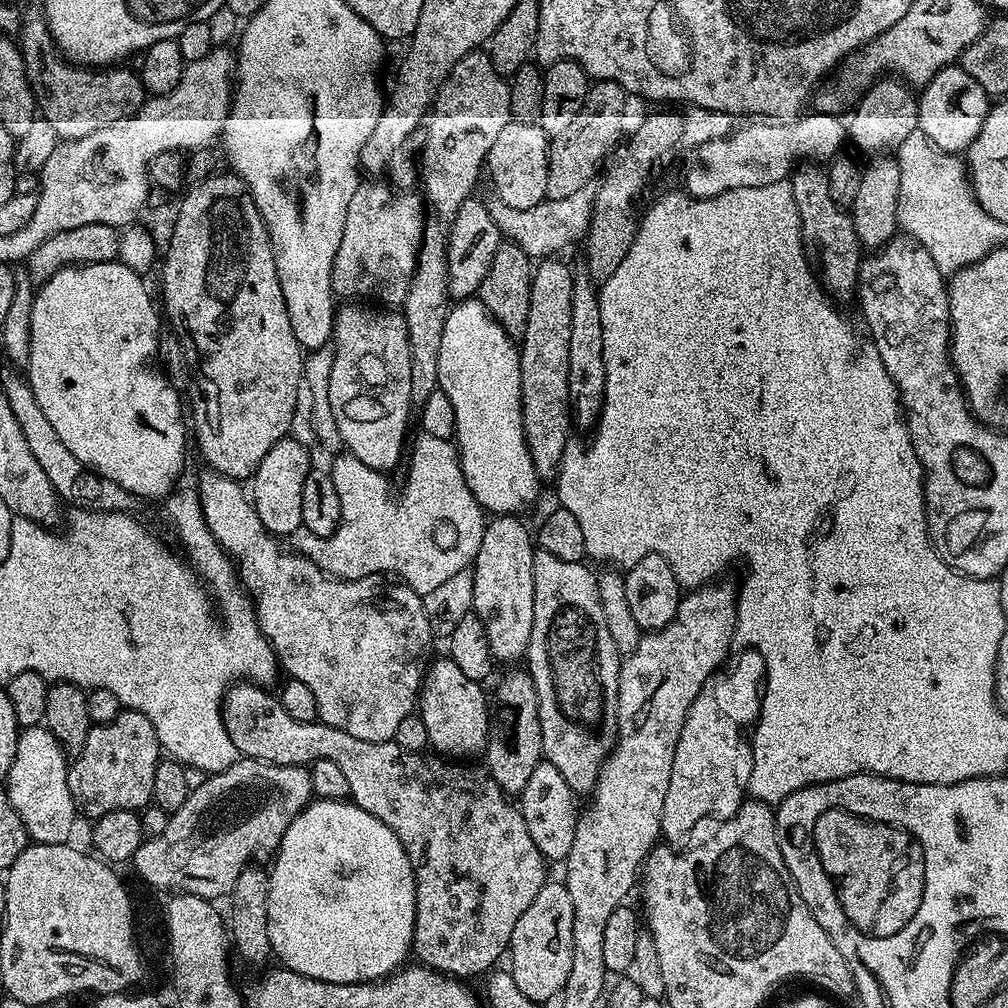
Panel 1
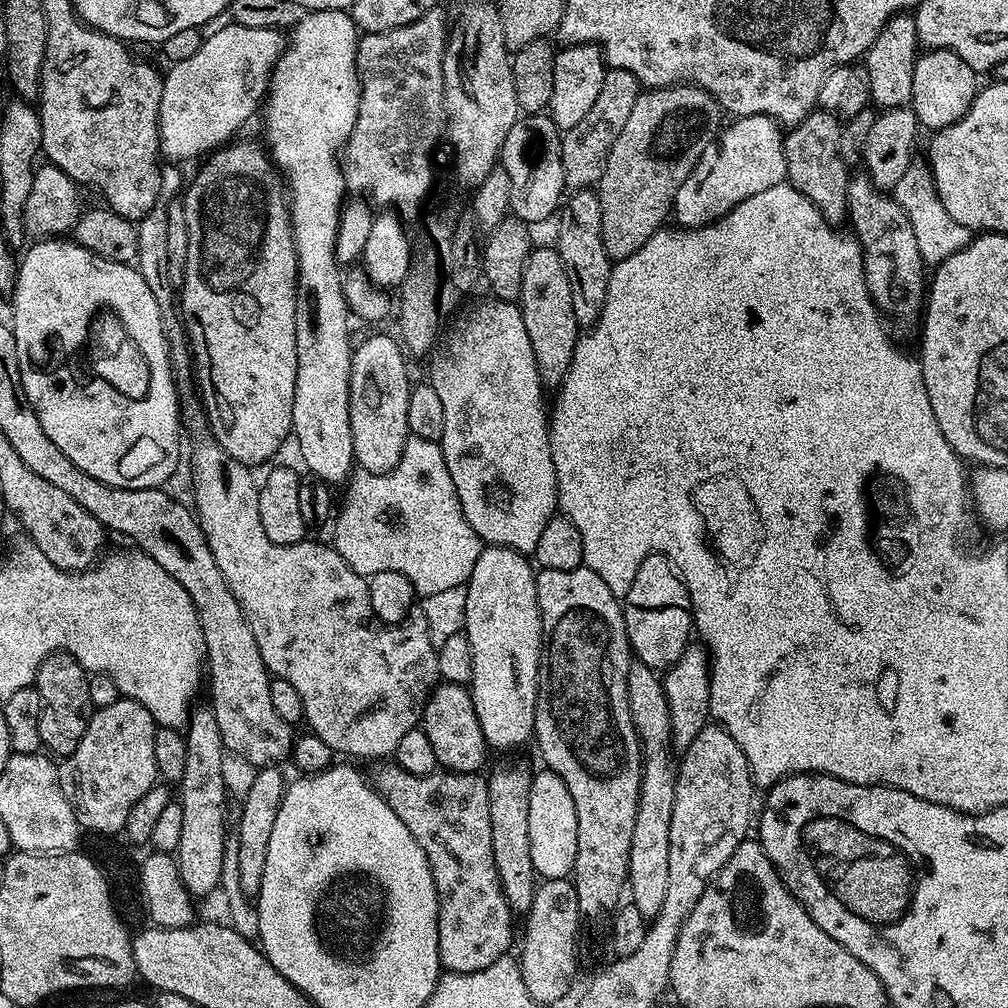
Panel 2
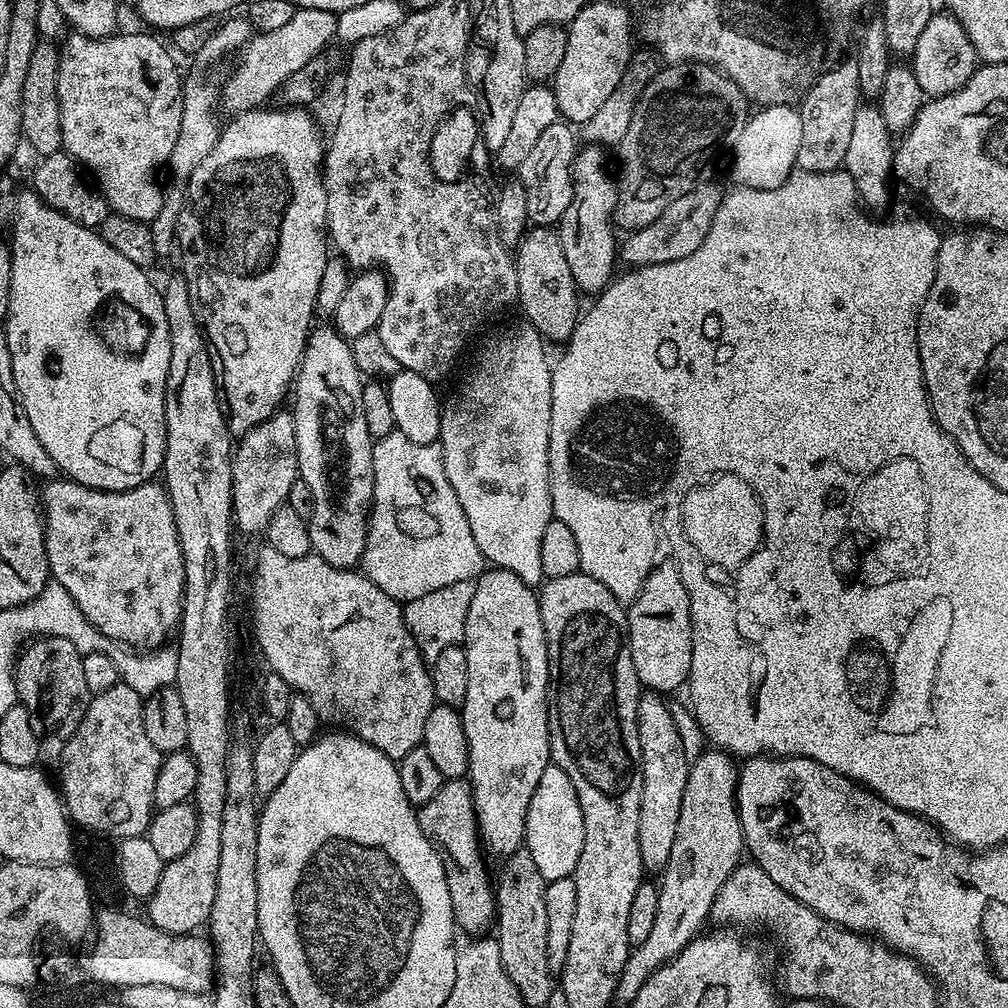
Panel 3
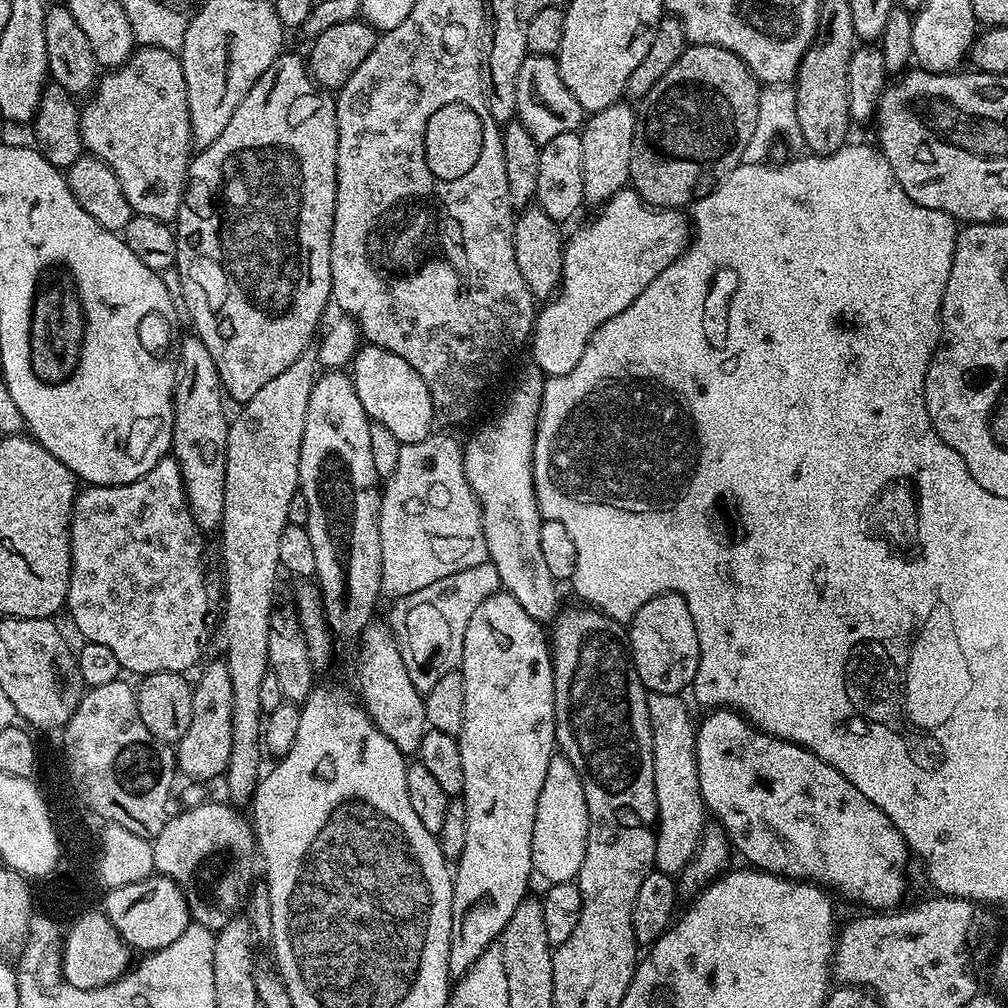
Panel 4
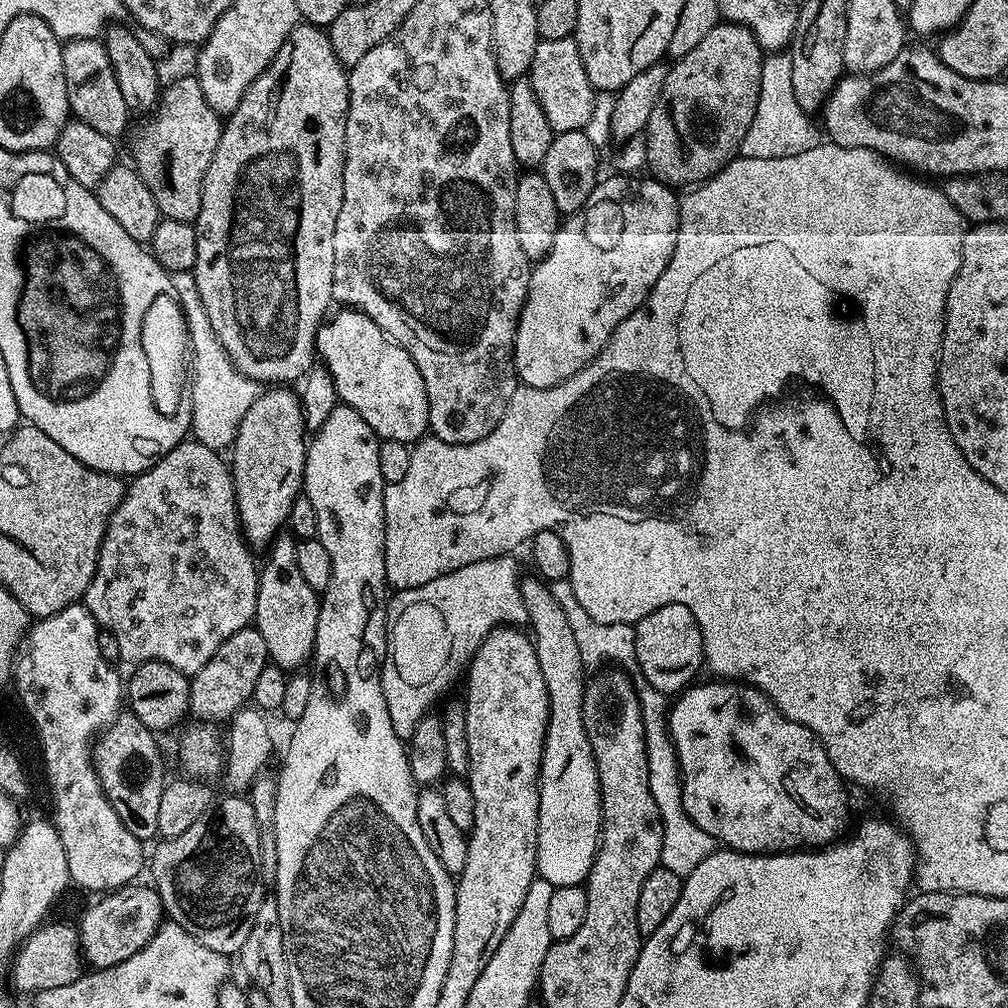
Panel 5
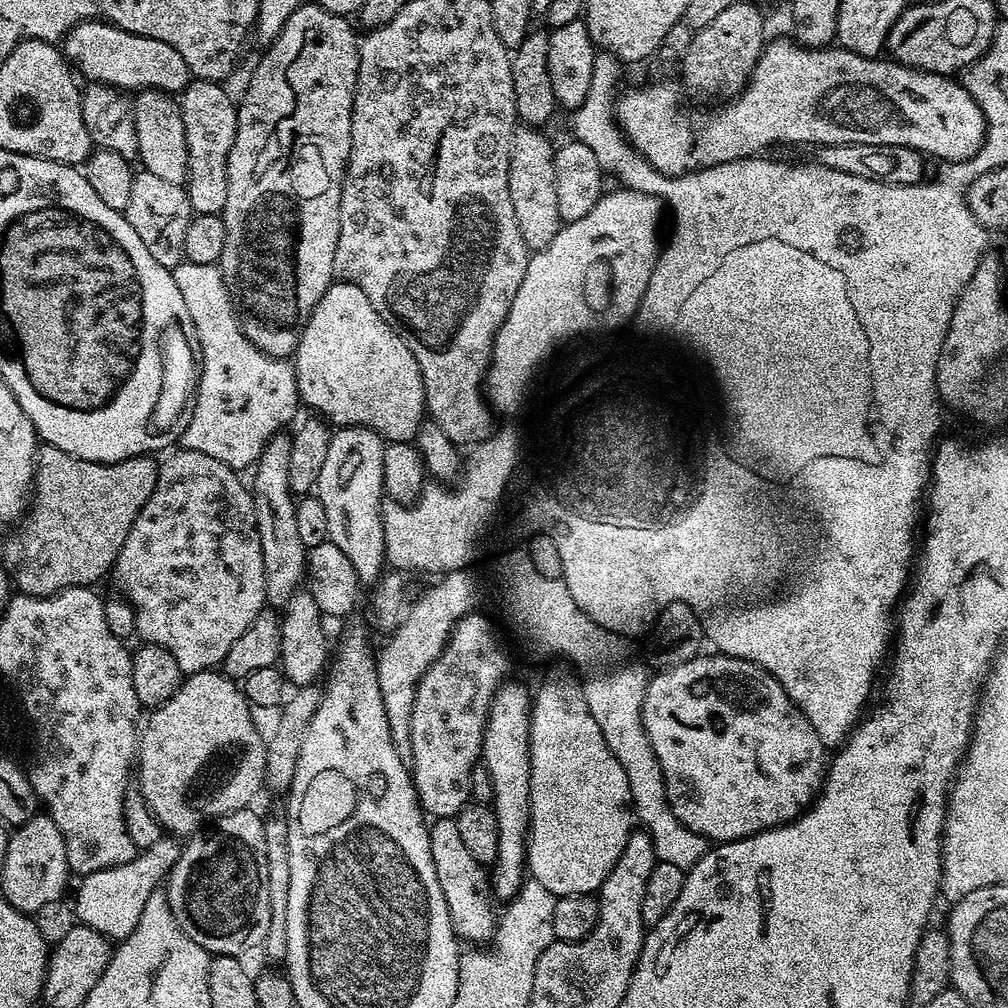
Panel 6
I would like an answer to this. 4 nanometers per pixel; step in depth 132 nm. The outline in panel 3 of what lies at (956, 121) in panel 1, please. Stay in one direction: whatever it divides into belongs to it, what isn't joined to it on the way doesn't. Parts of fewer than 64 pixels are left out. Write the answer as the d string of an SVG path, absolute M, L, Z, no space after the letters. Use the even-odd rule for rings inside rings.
M934 14L930 22L926 22L926 30L922 30L922 38L918 38L918 46L914 46L910 57L910 67L914 70L914 78L918 78L918 86L922 86L925 97L950 96L975 74L978 57L966 30L951 14Z

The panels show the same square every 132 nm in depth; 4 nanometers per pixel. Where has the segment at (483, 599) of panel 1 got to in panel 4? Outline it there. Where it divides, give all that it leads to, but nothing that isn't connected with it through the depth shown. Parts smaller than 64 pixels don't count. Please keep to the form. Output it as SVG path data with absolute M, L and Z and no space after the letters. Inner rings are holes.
M506 591L495 592L478 610L474 610L470 623L466 625L466 642L462 642L462 658L458 671L466 682L466 719L462 722L462 730L458 737L462 754L462 771L464 772L464 794L462 803L466 810L466 846L460 852L454 864L452 881L452 933L450 934L450 958L448 959L449 977L465 976L482 958L482 954L491 944L497 943L504 934L506 922L518 910L518 902L529 895L528 883L534 880L532 867L532 839L534 838L534 814L538 814L538 794L542 794L542 782L546 782L546 766L550 766L550 758L557 751L556 746L556 711L554 710L554 674L552 673L552 651L546 628L541 621L530 618L526 610Z

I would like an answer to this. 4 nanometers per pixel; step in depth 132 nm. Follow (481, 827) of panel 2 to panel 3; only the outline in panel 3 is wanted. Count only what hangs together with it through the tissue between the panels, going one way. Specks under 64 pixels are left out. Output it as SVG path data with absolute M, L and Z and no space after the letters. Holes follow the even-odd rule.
M467 779L445 780L444 785L430 798L430 802L419 805L416 817L422 834L440 853L442 866L446 870L446 886L450 886L450 902L454 906L456 927L461 933L484 934L493 927L496 919L496 893L494 880L488 877L484 865L480 834L476 830L476 811L472 801L472 785Z

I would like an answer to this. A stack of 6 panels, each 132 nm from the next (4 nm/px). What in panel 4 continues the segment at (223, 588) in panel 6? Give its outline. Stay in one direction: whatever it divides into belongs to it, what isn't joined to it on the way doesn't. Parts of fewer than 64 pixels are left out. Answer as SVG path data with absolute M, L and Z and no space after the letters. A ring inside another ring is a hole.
M171 454L163 456L146 475L129 484L81 487L76 494L76 504L72 507L70 526L72 569L66 612L72 615L73 626L84 635L85 641L99 642L101 646L110 649L118 658L121 669L125 673L133 672L136 678L143 678L155 672L191 673L191 668L195 669L201 663L200 655L203 654L204 643L208 640L208 611L212 608L212 596L208 593L208 576L204 573L204 536L205 533L198 527L192 511L188 508L188 496L184 492L180 463Z

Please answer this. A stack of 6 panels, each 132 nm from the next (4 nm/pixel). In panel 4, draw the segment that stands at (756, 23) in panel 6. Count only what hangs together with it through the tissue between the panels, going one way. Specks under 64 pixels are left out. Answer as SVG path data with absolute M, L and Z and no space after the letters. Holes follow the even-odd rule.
M692 44L685 48L682 58L678 58L678 62L674 62L674 66L670 66L670 70L666 70L666 74L662 74L662 78L658 78L658 82L654 82L654 86L638 104L634 146L630 150L630 174L628 179L631 187L635 188L644 203L651 204L653 209L656 210L661 208L680 210L691 205L697 197L710 194L715 185L726 179L740 164L742 150L746 149L746 144L750 141L751 134L754 132L755 123L758 121L758 102L761 89L760 81L756 79L756 75L752 73L750 66L746 62L742 62L742 58L738 54L713 44Z

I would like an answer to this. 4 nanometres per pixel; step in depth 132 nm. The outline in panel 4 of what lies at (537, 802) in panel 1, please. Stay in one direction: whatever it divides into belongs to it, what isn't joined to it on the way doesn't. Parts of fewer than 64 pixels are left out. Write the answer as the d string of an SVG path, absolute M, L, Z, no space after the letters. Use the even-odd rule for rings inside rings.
M554 754L550 758L550 766L546 766L546 782L542 782L542 794L538 794L538 814L534 814L532 867L535 875L545 876L548 884L575 881L586 858L587 841L588 811L582 778L578 778L578 770L574 770L567 758Z

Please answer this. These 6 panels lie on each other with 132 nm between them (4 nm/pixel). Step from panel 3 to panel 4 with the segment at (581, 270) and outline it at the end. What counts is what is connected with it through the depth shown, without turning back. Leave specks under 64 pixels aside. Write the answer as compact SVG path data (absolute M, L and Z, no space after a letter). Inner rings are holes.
M617 102L606 106L606 110L591 113L579 129L585 205L603 206L615 192L629 187L630 150L634 146L636 114L637 109L631 103Z

